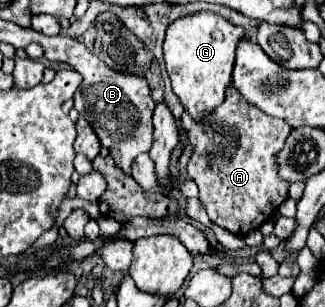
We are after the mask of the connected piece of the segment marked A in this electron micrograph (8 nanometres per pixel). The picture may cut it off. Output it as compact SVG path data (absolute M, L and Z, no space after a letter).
M228 87L226 101L204 125L184 113L178 127L188 129L194 145L188 175L198 185L200 201L216 225L236 235L246 235L258 229L288 199L288 183L278 179L274 153L282 149L292 127L248 105L234 87Z

